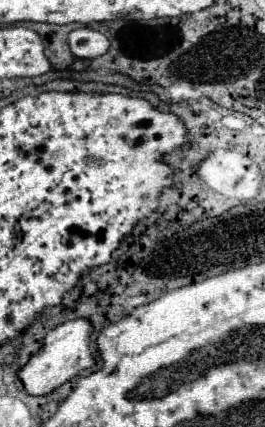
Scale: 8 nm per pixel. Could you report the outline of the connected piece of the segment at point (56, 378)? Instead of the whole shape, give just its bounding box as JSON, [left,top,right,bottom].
[16,318,94,396]

